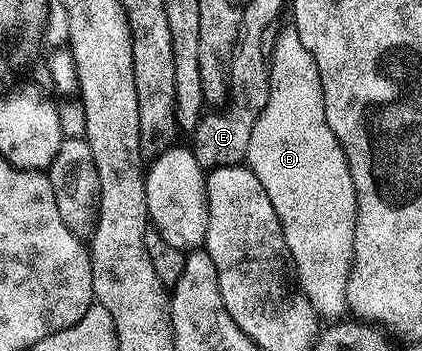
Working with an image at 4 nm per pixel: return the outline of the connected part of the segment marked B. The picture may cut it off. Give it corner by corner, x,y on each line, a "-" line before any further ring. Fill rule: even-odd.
291,23
284,24
276,37
271,59
269,99
249,138
246,164
253,175
261,179
261,187
265,187
269,194
273,211
277,211
277,219
281,219
299,288
309,303
313,303
320,318
342,318
348,312
347,284
351,263
355,259
355,188
351,185
345,151
325,119
325,99
321,91
321,75
317,75
317,63
313,63
313,55
309,55
305,43
301,43
301,35
297,35

